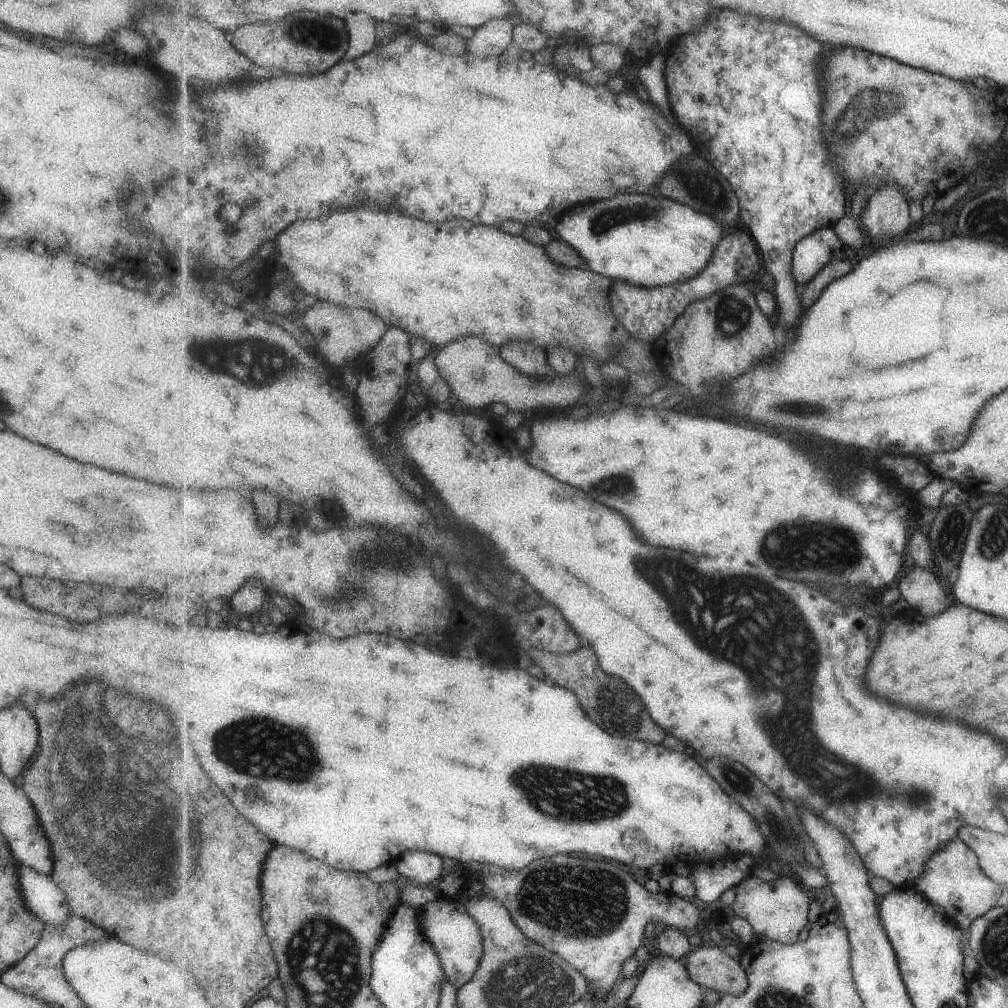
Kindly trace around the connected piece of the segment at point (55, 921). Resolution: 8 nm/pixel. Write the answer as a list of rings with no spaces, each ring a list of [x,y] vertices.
[[[27,865],[17,868],[19,894],[25,908],[44,926],[63,927],[71,916],[63,891],[55,884],[52,876],[41,874]]]

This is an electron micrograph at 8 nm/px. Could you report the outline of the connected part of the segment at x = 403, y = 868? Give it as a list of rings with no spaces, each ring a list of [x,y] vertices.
[[[407,852],[395,862],[397,871],[417,884],[429,884],[443,874],[443,858],[431,852]]]

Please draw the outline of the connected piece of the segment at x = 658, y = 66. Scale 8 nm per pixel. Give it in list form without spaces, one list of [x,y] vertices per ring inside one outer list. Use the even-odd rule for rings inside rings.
[[[657,54],[649,64],[645,64],[639,70],[639,78],[643,80],[645,88],[651,92],[653,102],[675,122],[675,116],[671,112],[671,102],[669,102],[669,92],[667,92],[667,80],[665,80],[665,56]]]

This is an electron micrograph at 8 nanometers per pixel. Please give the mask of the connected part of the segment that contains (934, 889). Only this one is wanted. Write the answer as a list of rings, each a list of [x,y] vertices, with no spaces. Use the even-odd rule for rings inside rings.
[[[959,837],[948,842],[942,849],[939,849],[926,862],[923,872],[915,882],[915,887],[925,895],[935,906],[939,908],[951,921],[967,933],[971,928],[973,921],[983,916],[992,906],[995,906],[1003,900],[1003,888],[996,882],[993,882],[982,869],[978,854],[967,846],[965,841]]]

